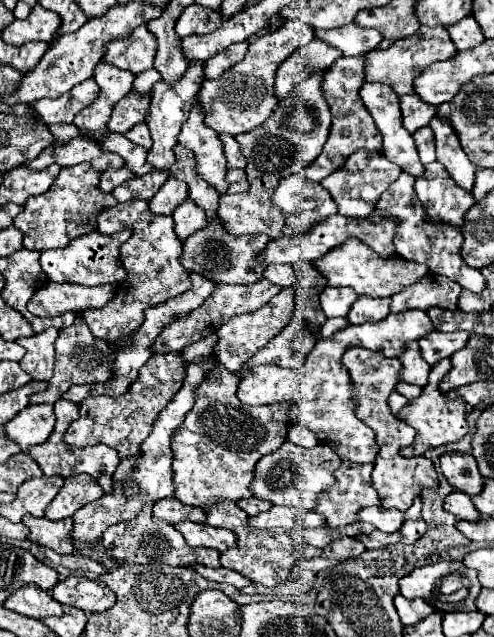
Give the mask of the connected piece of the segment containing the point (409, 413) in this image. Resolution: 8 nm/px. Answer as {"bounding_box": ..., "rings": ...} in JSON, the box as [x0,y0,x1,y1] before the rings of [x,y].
{"bounding_box":[399,359,469,457],"rings":[[[441,359],[437,361],[437,365],[431,367],[431,375],[429,375],[429,383],[423,387],[423,393],[417,397],[417,399],[411,399],[399,413],[399,421],[405,421],[407,425],[411,425],[417,435],[415,435],[415,441],[409,445],[409,447],[403,447],[401,449],[401,455],[403,457],[415,457],[415,455],[423,455],[425,451],[429,449],[435,449],[439,445],[447,445],[447,443],[453,443],[453,441],[459,441],[467,435],[469,427],[467,427],[467,421],[465,421],[465,415],[467,415],[467,409],[465,409],[465,403],[461,399],[455,399],[455,401],[449,401],[443,397],[443,393],[437,389],[439,381],[445,377],[445,373],[451,369],[451,361],[449,359]]]}

